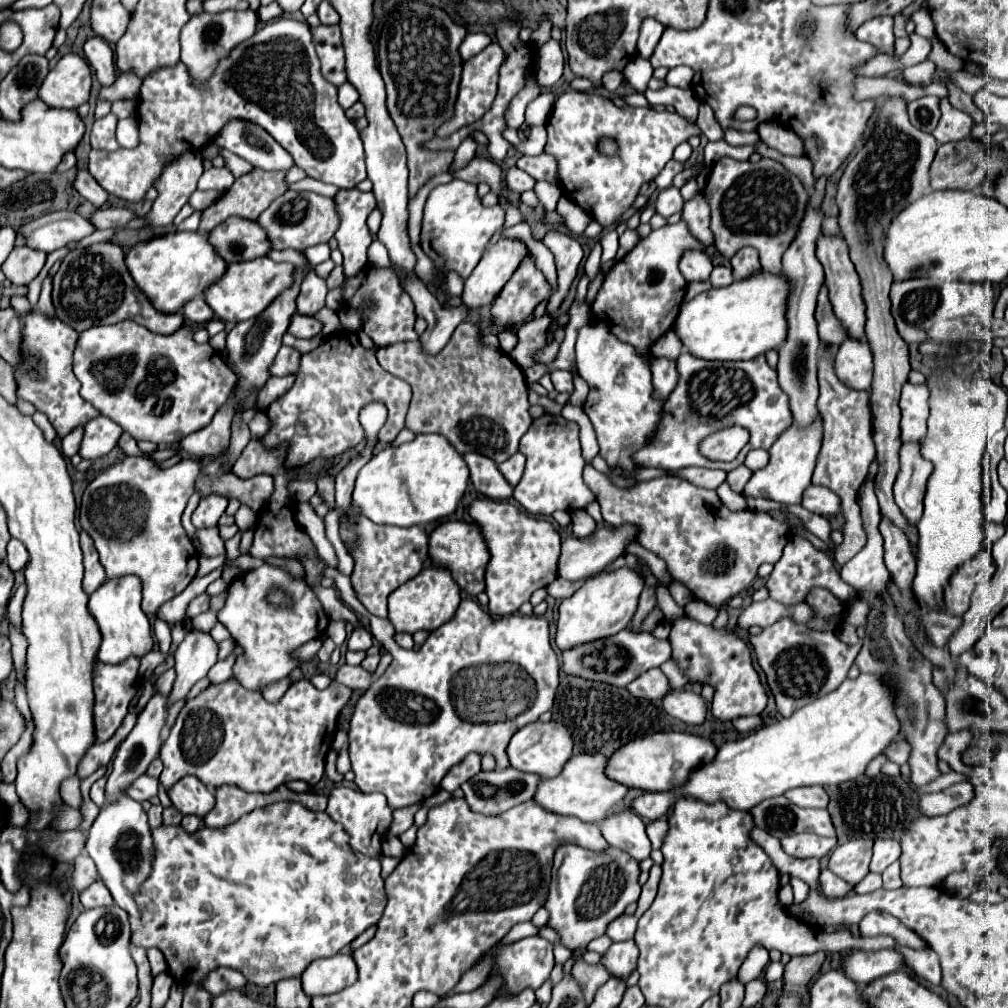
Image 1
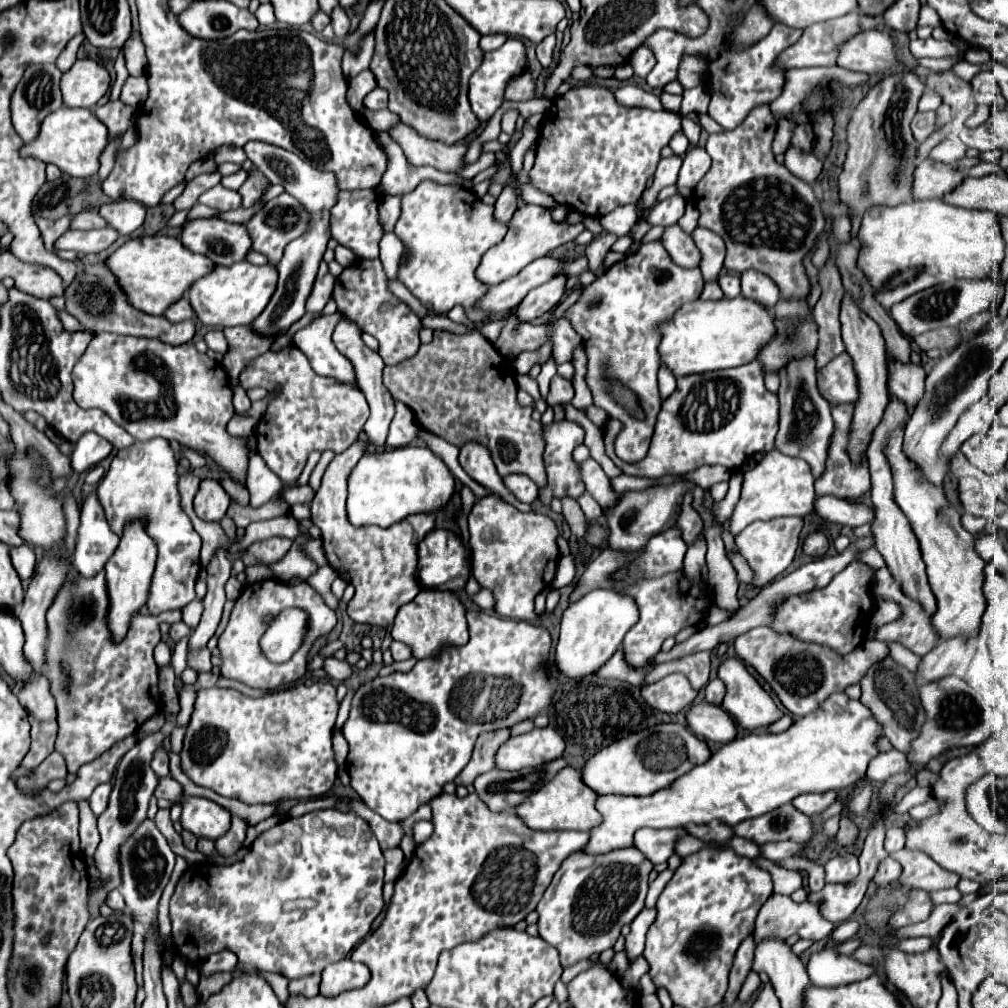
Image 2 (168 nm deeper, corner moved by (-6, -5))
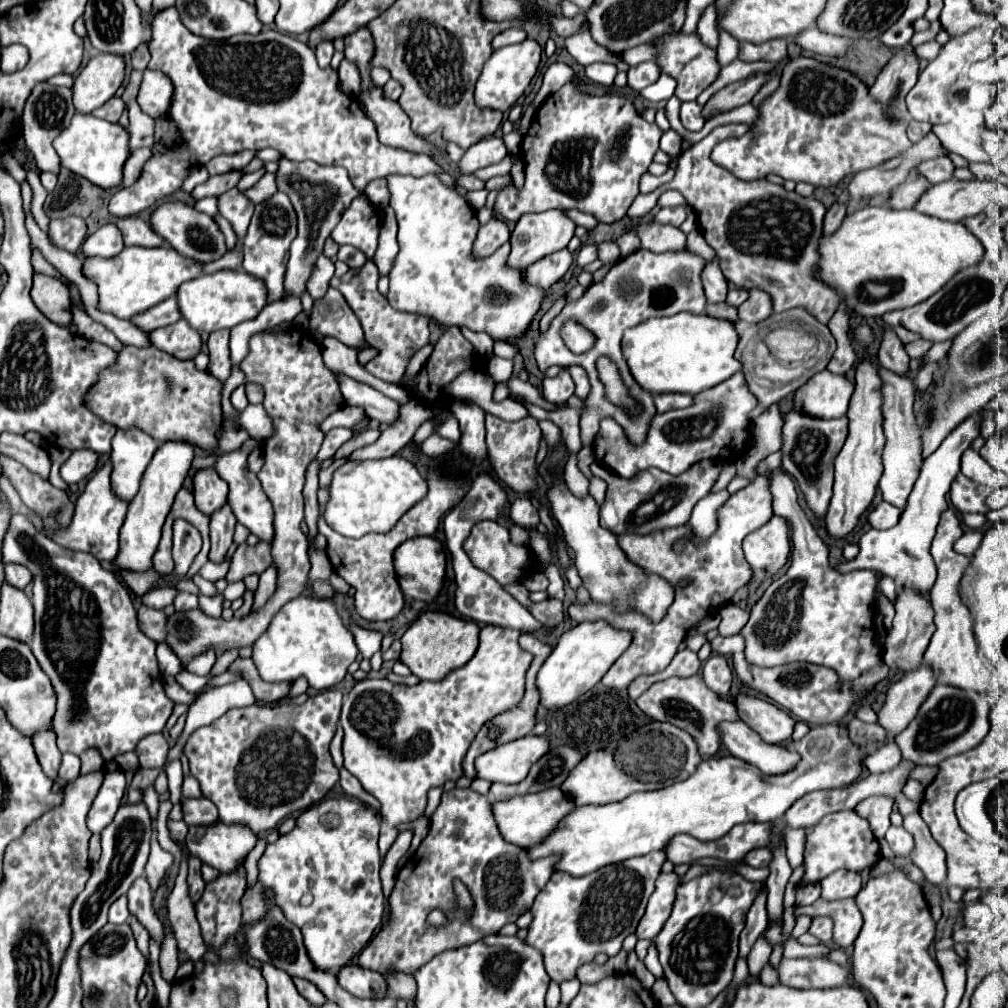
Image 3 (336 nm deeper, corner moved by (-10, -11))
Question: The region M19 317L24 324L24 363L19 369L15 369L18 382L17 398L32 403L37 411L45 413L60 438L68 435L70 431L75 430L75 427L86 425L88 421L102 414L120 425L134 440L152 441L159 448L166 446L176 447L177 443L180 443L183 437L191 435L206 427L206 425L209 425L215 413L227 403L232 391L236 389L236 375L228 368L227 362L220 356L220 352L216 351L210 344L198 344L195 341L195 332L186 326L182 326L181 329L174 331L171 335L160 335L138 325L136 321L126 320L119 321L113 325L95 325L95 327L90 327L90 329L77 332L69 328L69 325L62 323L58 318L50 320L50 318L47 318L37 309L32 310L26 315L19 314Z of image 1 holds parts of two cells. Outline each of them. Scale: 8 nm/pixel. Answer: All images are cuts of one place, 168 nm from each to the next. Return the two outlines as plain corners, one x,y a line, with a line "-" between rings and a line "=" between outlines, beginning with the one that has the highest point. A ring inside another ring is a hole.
39,310
19,314
24,324
24,363
15,369
18,382
17,398
34,405
37,411
45,413
60,438
68,435
75,427
86,425
101,415
80,393
81,383
73,373
73,354
79,332
69,328
60,319
47,318
=
132,320
119,321
113,325
95,325
95,327
79,332
78,342
76,342
73,354
73,373
81,383
80,393
85,401
91,403
102,415
109,417
114,423
120,425
134,440
152,441
159,448
166,446
176,447
183,437
191,435
209,425
215,413
227,403
232,391
236,389
236,375
228,368
227,362
220,356
220,352
216,351
210,344
198,344
195,341
195,332
192,329
182,326
181,329
174,331
171,335
160,335
159,333
149,331

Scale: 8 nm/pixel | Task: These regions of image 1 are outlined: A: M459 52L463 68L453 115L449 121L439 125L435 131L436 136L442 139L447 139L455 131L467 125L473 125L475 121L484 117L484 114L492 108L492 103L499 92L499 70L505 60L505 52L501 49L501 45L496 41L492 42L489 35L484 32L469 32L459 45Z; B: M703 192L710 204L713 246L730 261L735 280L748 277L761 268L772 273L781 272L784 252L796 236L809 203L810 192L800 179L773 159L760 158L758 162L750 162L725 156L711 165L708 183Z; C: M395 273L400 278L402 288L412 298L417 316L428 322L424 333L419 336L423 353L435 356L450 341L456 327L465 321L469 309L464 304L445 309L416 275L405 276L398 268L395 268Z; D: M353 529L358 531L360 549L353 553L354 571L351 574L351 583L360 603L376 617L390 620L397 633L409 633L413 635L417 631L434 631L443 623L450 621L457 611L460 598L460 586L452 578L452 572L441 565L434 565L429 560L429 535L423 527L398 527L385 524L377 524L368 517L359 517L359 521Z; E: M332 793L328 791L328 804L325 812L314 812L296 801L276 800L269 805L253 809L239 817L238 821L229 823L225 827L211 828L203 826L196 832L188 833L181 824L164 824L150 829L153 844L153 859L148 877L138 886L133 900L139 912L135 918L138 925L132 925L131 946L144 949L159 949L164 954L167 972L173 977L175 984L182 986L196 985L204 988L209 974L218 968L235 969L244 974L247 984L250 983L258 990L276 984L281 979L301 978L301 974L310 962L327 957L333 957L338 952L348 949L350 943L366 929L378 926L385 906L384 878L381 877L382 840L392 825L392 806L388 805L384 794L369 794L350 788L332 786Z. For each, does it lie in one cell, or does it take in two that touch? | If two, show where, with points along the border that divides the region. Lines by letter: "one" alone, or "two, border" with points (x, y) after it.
A: two, border (491, 42), (477, 53), (463, 62)
B: two, border (730, 260), (742, 246), (748, 245), (758, 253), (761, 267)
C: one
D: two, border (429, 561), (419, 572), (402, 582), (387, 597), (387, 616)
E: two, border (324, 812), (343, 829), (350, 849), (357, 854), (378, 859)

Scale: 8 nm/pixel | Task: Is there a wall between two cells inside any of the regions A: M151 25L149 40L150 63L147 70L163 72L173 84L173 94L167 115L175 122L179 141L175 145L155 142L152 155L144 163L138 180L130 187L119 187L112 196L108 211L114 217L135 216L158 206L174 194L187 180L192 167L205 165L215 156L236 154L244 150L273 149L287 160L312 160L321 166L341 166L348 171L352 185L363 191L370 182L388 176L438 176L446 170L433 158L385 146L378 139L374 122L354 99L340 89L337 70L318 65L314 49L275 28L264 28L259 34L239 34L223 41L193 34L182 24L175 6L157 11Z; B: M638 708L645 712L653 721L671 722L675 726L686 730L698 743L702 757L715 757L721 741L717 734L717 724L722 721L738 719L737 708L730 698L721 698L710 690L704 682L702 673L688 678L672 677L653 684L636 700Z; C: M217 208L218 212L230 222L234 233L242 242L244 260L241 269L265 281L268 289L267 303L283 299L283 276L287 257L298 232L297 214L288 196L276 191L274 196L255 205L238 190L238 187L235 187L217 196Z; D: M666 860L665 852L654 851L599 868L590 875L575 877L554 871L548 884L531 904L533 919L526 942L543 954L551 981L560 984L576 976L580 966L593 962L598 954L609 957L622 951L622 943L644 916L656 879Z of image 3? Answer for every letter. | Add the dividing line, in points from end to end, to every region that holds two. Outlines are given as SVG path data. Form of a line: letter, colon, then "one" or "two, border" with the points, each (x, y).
A: one
B: one
C: two, border (255, 205), (245, 233), (240, 239)
D: one

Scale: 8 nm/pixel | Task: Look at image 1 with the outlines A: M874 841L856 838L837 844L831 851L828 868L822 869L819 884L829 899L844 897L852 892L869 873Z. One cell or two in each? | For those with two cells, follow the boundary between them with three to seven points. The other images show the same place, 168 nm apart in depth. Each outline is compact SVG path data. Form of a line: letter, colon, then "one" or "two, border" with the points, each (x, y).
A: two, border (828, 868), (840, 878), (851, 889)

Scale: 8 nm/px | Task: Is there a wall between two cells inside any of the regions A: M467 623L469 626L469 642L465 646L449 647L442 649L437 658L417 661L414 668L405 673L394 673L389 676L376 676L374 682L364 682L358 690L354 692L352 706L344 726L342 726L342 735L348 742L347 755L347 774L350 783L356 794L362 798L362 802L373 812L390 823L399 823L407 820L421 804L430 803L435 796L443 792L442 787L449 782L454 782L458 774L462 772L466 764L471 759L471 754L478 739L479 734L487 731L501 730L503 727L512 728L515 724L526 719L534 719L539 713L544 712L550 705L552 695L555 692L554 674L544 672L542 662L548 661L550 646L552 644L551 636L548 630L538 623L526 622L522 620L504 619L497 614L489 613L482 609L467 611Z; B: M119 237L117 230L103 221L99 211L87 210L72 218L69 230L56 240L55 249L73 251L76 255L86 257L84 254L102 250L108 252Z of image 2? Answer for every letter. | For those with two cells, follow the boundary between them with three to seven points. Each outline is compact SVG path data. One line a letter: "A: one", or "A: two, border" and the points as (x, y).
A: one
B: two, border (107, 225), (87, 230), (69, 230)

